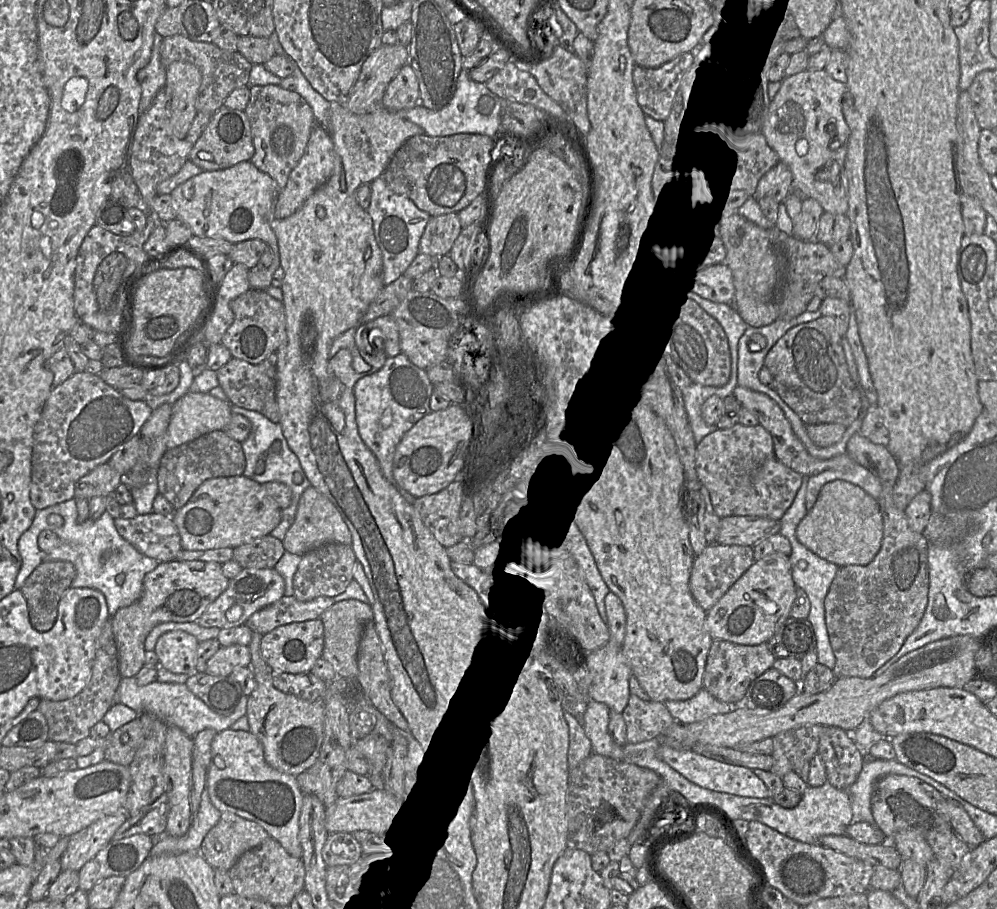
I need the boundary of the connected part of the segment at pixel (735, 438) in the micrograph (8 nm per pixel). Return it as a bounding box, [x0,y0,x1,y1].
[695,423,803,521]

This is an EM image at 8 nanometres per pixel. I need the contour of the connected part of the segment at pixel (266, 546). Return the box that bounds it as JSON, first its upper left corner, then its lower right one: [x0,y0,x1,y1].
[233,535,285,569]

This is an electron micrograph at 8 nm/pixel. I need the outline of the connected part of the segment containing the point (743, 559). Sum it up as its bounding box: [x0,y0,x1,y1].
[690,545,754,611]

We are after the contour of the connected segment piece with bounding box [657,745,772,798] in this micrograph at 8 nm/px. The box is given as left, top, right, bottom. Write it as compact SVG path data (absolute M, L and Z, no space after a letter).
M660 745L657 755L671 768L702 788L742 797L772 798L764 782L749 768L719 762L692 750L676 749L668 745Z

